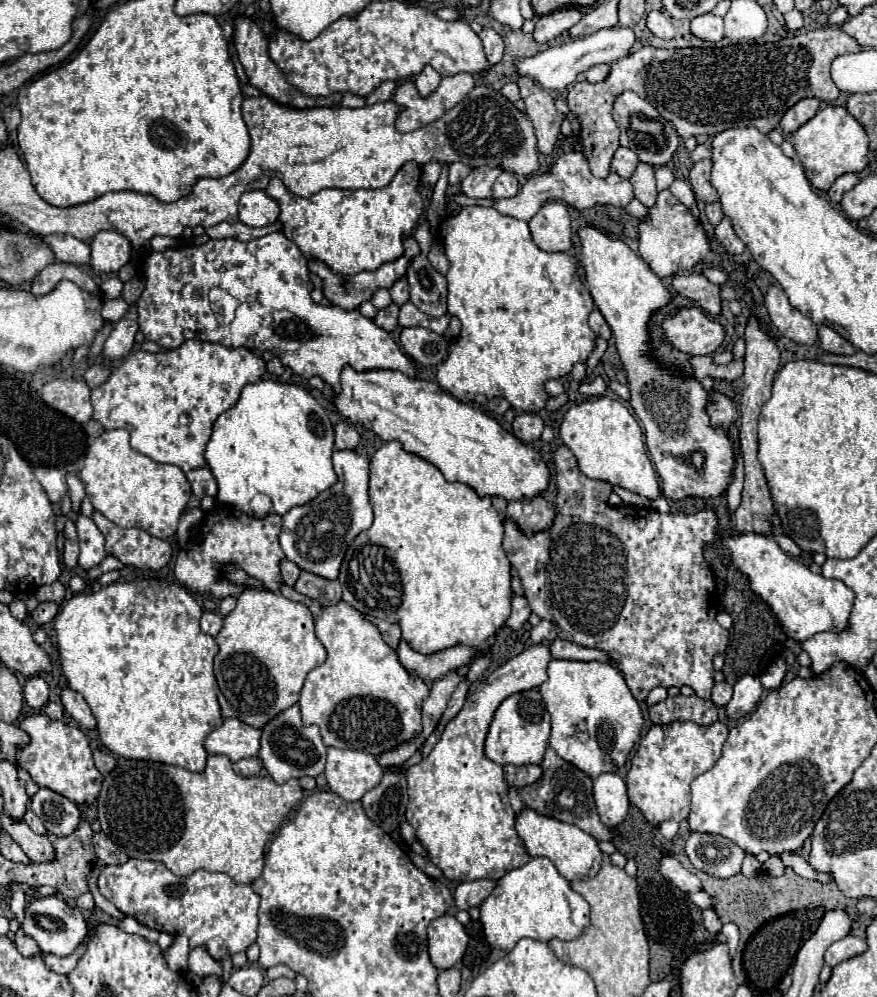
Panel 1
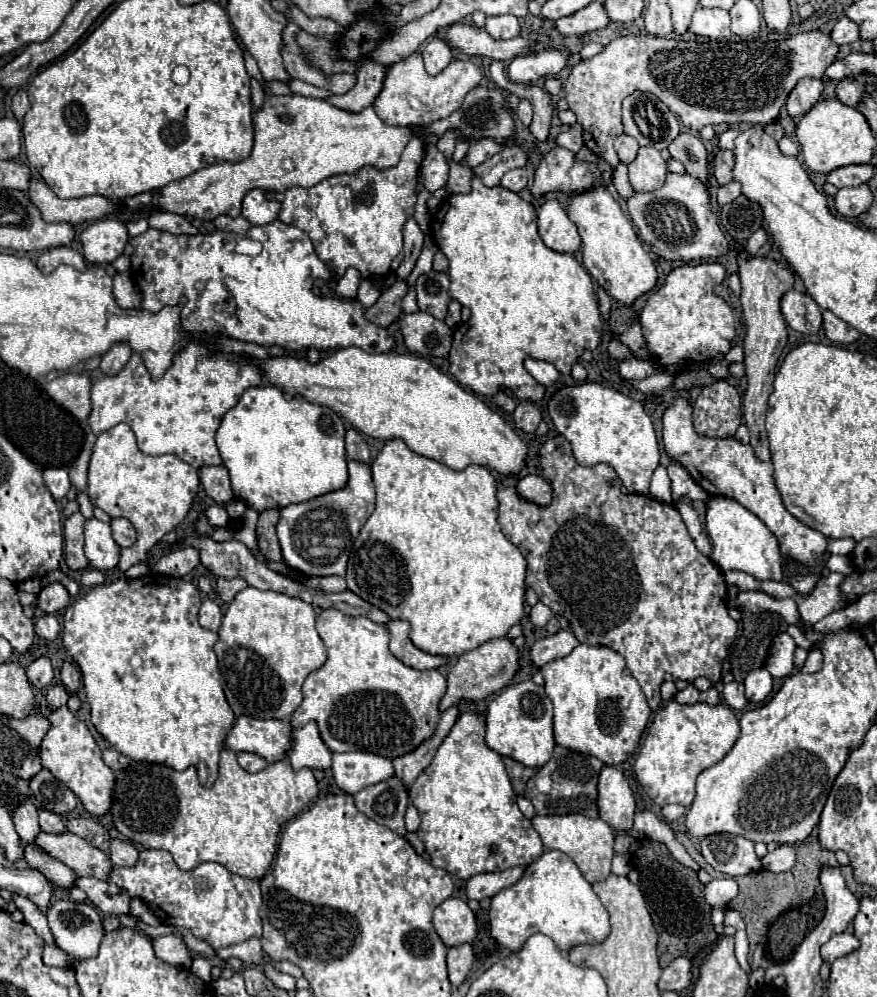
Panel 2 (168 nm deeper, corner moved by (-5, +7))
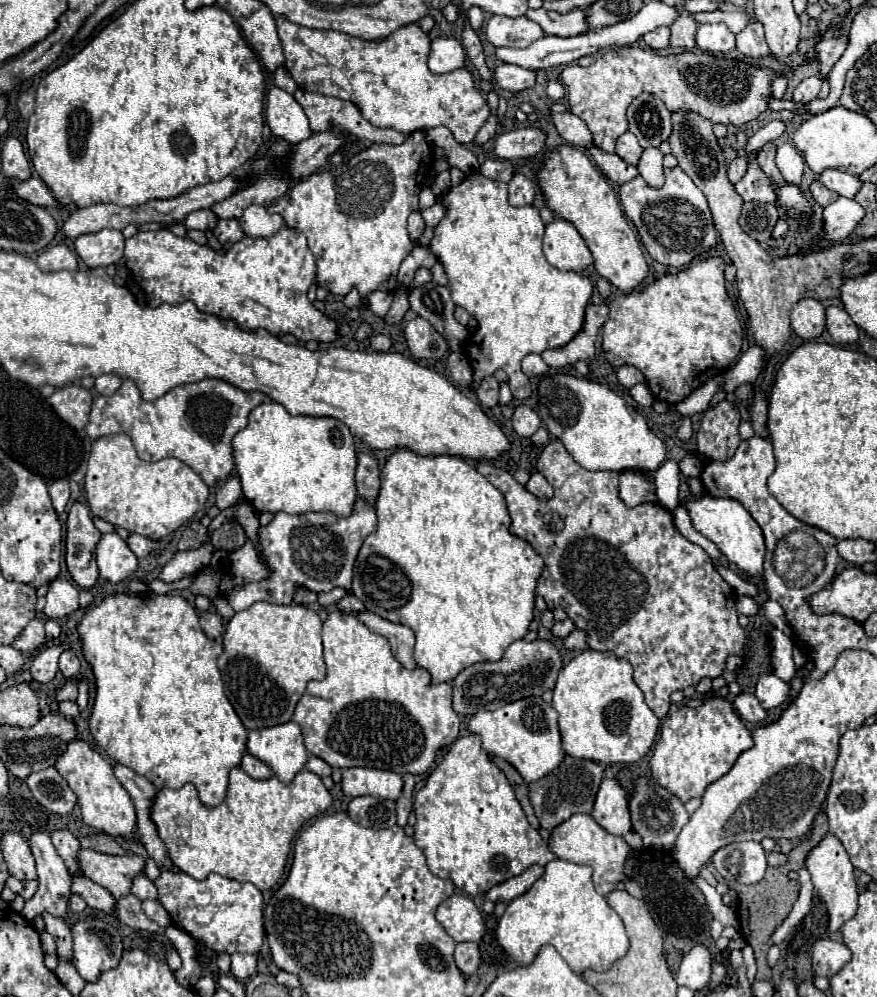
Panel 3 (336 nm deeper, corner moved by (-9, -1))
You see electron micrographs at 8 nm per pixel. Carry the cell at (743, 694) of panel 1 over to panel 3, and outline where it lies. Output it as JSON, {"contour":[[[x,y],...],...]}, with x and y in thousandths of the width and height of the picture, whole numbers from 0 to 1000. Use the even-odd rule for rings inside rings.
{"contour":[[[869,677],[862,685],[862,699],[871,711],[883,711],[899,701],[901,687],[885,677]]]}

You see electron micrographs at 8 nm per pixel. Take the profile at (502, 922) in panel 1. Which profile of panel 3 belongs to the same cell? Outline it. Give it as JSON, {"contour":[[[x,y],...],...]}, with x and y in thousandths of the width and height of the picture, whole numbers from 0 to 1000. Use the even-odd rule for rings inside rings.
{"contour":[[[643,862],[627,864],[620,878],[597,898],[582,904],[568,924],[566,942],[591,968],[604,968],[613,952],[627,946],[659,978],[668,972],[691,974],[716,952],[709,922],[691,906],[691,900],[677,894],[675,872]]]}

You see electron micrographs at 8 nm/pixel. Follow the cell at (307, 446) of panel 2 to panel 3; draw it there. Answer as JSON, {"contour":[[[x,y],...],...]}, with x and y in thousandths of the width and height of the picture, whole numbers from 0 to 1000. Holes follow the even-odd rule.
{"contour":[[[315,402],[296,404],[285,414],[283,426],[267,436],[265,456],[276,484],[276,494],[294,515],[326,513],[331,517],[342,517],[351,513],[372,513],[385,519],[395,519],[401,515],[401,507],[408,498],[404,486],[406,448],[399,430],[385,420],[349,418],[349,416],[335,418]]]}

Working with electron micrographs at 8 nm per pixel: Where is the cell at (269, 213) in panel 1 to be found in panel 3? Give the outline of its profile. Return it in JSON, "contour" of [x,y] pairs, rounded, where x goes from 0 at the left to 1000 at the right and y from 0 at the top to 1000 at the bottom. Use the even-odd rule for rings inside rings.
{"contour":[[[285,206],[278,210],[274,226],[283,238],[308,238],[324,228],[322,216],[308,216],[299,206]]]}

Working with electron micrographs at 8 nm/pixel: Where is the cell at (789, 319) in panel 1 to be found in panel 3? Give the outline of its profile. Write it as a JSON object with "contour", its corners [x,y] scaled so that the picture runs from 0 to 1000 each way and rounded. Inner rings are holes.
{"contour":[[[912,300],[901,314],[903,330],[910,338],[926,342],[937,336],[942,318],[940,318],[940,306],[933,300]]]}

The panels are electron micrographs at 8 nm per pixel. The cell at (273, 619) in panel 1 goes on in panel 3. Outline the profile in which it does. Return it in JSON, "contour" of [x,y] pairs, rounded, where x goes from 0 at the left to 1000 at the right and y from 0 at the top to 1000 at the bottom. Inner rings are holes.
{"contour":[[[292,603],[281,613],[269,615],[255,635],[255,655],[249,661],[249,671],[253,675],[258,699],[271,715],[281,731],[299,731],[328,725],[335,717],[338,705],[349,693],[351,683],[372,679],[372,665],[367,659],[367,623],[356,609],[331,605],[312,607],[303,603]]]}

